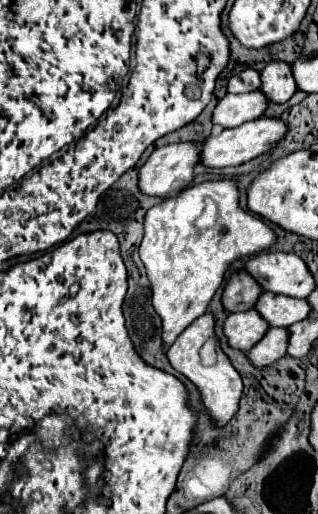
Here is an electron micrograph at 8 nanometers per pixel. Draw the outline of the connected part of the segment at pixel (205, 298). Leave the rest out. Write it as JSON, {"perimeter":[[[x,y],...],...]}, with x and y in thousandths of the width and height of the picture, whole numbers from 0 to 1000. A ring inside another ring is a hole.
{"perimeter":[[[739,350],[638,354],[575,370],[557,385],[525,385],[519,393],[481,401],[456,420],[456,459],[437,494],[475,545],[481,599],[513,626],[506,654],[519,677],[531,677],[607,623],[645,611],[670,572],[701,553],[726,510],[814,494],[852,475],[865,475],[858,447],[833,432],[814,432],[814,424],[796,424],[752,405],[752,374]],[[670,440],[695,451],[626,447]]]}

